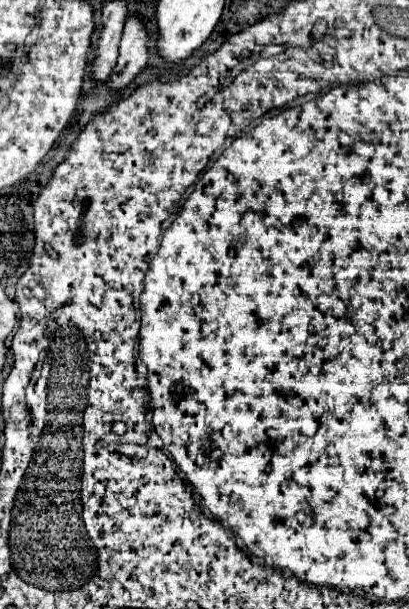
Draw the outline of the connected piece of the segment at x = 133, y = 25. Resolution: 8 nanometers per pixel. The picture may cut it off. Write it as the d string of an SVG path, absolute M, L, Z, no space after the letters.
M129 16L121 36L117 64L107 80L113 92L121 92L123 88L127 88L147 66L147 40L149 36L145 32L143 20L139 16Z

